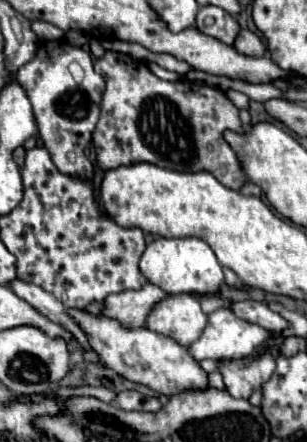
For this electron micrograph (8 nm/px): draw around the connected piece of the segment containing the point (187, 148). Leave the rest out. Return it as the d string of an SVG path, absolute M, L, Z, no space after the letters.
M105 52L103 58L95 60L95 72L105 78L105 94L101 100L101 116L93 132L93 144L95 144L95 160L101 170L113 170L117 166L131 166L137 162L149 162L161 168L169 168L175 172L211 172L223 186L231 190L239 190L245 184L245 174L241 170L241 164L233 152L233 148L225 142L223 132L235 130L243 132L243 124L239 120L237 106L225 96L225 92L211 88L211 86L199 86L189 80L177 80L177 82L165 82L159 80L145 62L133 60L127 54L117 52Z

